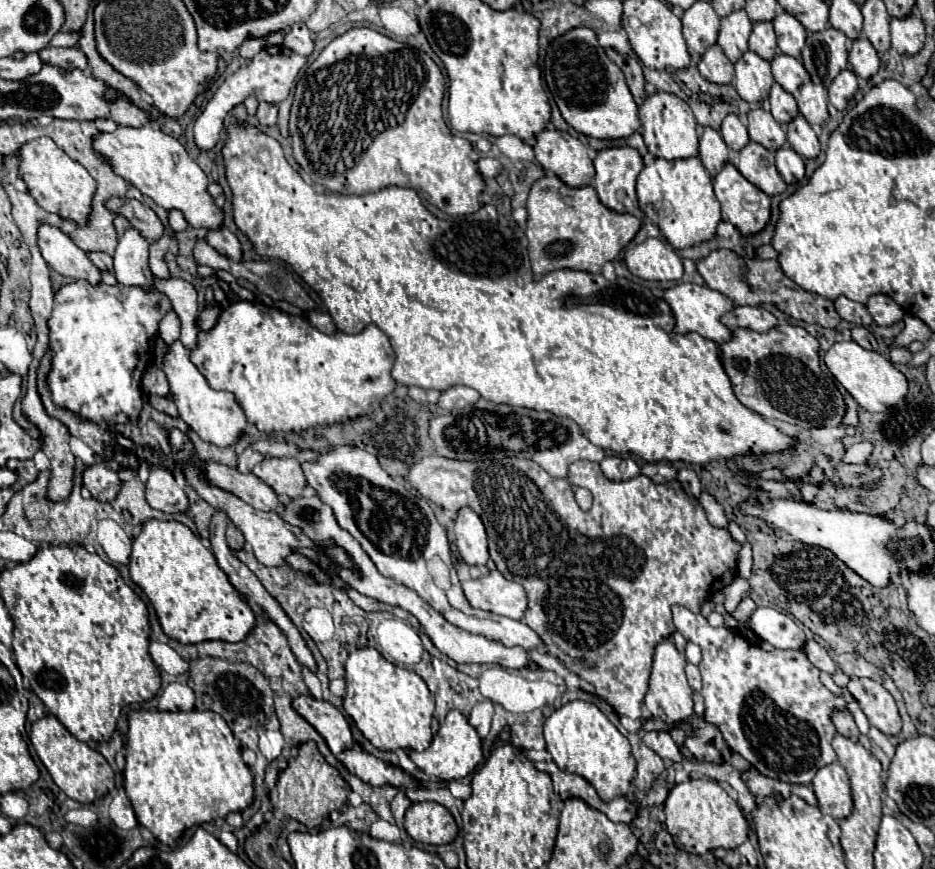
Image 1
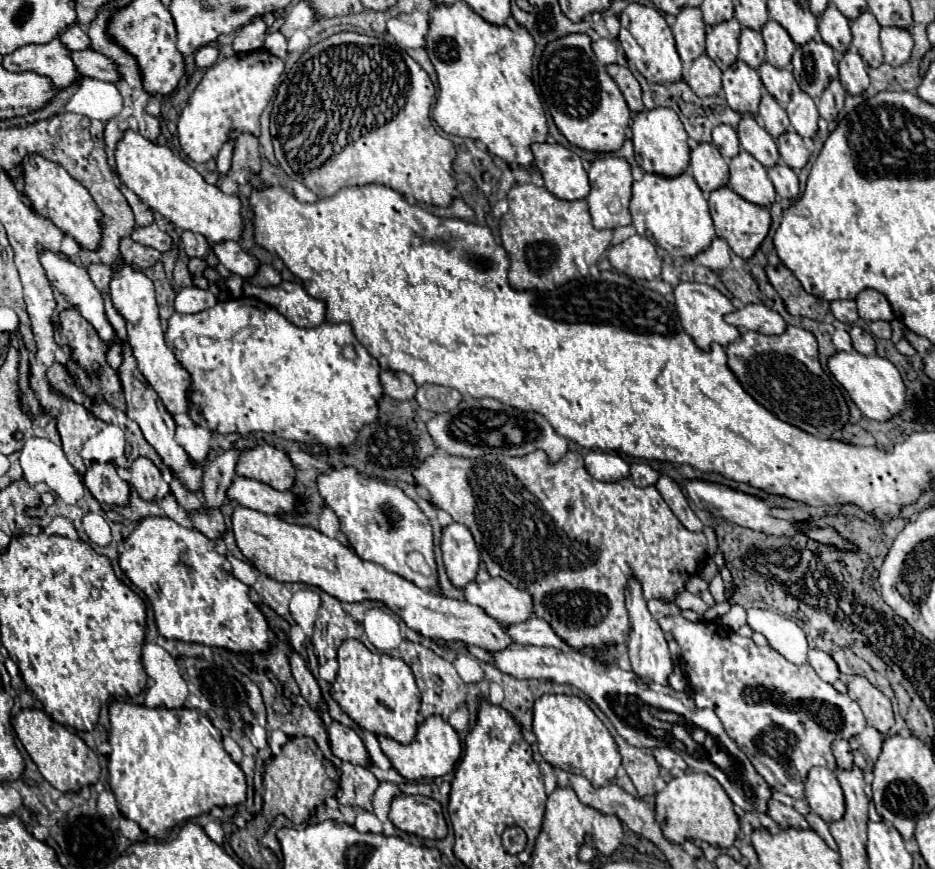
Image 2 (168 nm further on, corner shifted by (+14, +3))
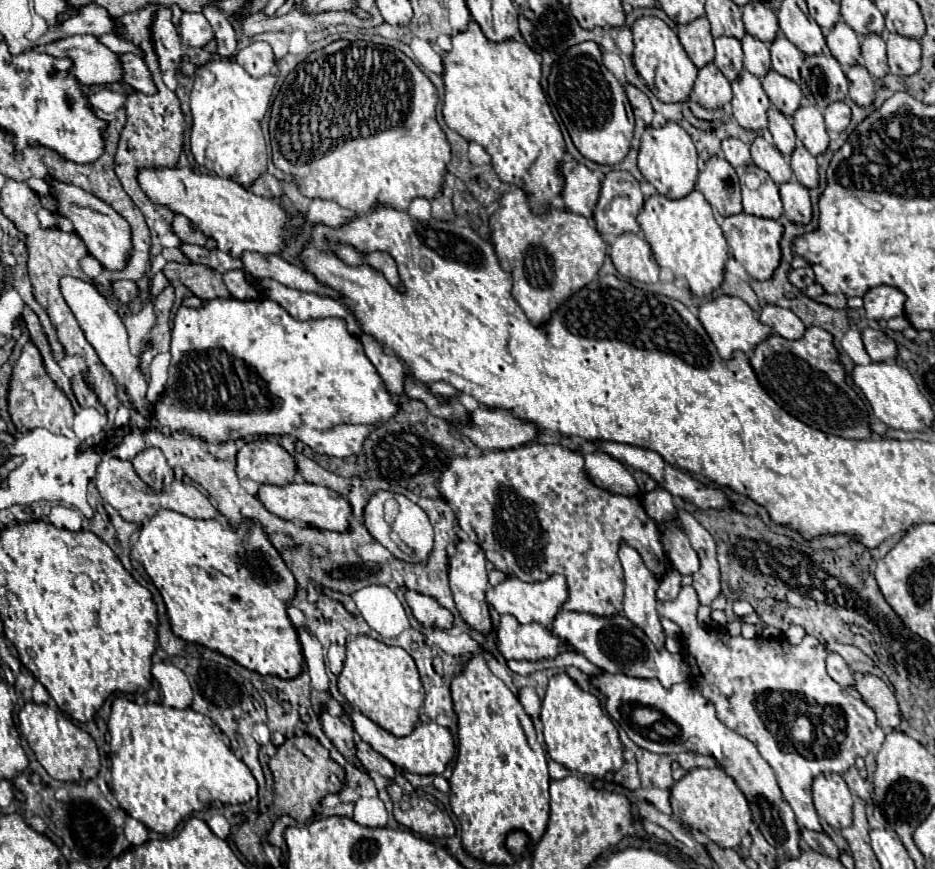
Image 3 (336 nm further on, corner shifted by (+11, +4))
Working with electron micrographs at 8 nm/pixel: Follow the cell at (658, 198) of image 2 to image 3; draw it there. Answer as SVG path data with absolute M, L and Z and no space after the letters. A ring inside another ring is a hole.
M693 190L681 200L667 200L665 196L651 196L645 200L643 210L637 216L647 244L651 246L653 260L673 272L675 278L683 278L693 296L711 296L723 282L725 264L731 258L725 236L715 222L711 204L703 200L703 194Z

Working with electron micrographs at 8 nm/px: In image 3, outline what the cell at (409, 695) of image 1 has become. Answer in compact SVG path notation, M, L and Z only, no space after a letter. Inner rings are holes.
M355 636L347 642L347 658L337 686L353 708L395 736L413 732L425 700L425 690L419 682L413 658L403 648L383 644L369 636Z

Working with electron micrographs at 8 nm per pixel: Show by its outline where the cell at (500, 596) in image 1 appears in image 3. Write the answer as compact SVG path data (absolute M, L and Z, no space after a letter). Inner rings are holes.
M551 574L547 580L541 582L521 582L519 578L507 578L505 582L487 592L487 602L499 614L511 614L521 624L529 624L535 620L539 624L549 626L563 608L565 600L567 600L567 580L561 574Z

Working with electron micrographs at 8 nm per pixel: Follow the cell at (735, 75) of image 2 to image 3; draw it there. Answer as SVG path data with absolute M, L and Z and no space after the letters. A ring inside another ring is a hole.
M743 70L739 72L739 78L731 84L733 86L733 116L735 120L745 128L753 132L761 132L767 128L767 110L771 108L771 102L767 100L767 94L751 72Z

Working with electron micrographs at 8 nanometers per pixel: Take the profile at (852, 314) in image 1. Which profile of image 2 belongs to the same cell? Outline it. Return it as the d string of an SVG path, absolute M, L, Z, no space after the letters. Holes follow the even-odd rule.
M850 299L850 301L832 301L830 303L830 309L834 313L834 317L842 323L850 323L854 325L858 321L858 311L856 311L856 303Z

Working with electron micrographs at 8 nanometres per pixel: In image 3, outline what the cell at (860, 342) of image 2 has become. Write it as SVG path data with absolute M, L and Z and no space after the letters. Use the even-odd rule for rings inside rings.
M865 328L863 330L863 342L865 342L865 350L873 358L873 362L883 362L887 358L895 360L897 358L897 344L883 330Z

